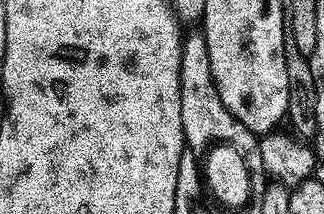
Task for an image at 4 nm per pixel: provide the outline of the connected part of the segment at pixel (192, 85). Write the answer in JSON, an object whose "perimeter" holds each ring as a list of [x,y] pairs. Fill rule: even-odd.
{"perimeter":[[[198,25],[185,30],[181,41],[183,43],[182,67],[180,68],[180,86],[182,87],[182,131],[184,144],[191,152],[200,155],[207,145],[221,141],[229,145],[232,151],[243,157],[244,165],[248,169],[246,184],[251,190],[256,184],[266,183],[266,174],[262,155],[260,154],[260,137],[251,133],[222,103],[218,95],[218,87],[214,83],[214,75],[210,71],[210,55],[206,48],[206,39],[203,28]]]}

